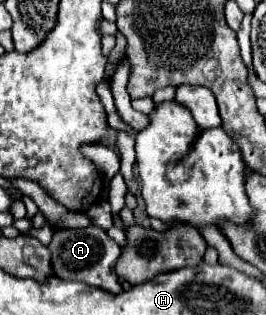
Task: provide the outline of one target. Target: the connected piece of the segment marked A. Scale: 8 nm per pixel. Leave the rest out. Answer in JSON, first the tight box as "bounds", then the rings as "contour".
{"bounds":[49,225,121,295],"contour":[[[93,225],[87,229],[57,229],[53,233],[53,241],[49,245],[51,251],[51,263],[57,277],[67,281],[79,281],[91,287],[99,287],[103,291],[109,291],[113,295],[121,293],[119,277],[115,273],[115,263],[121,255],[119,245],[107,235],[105,229]]]}

